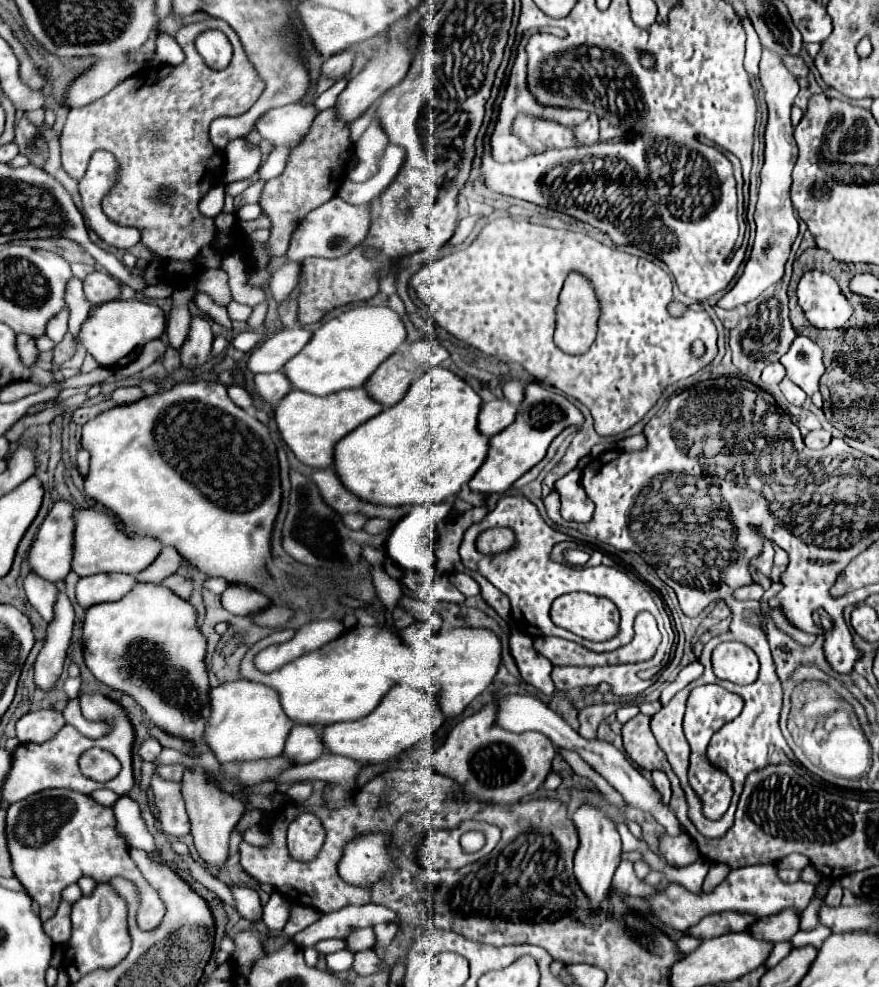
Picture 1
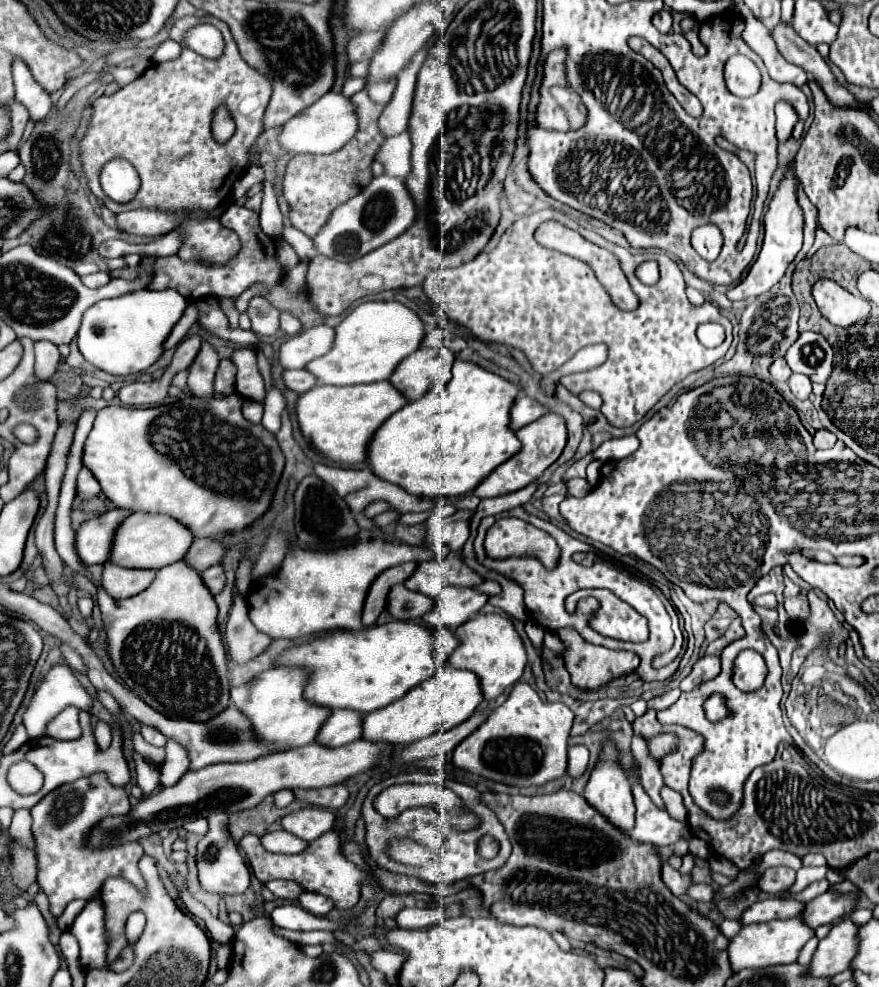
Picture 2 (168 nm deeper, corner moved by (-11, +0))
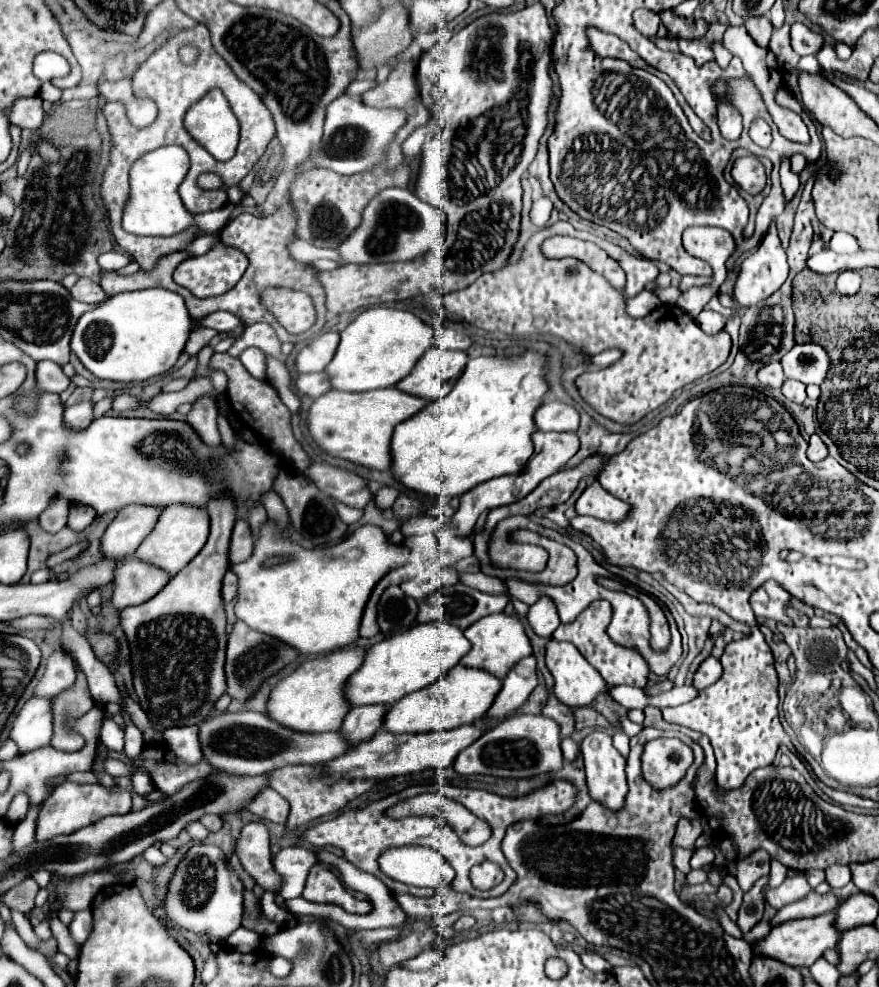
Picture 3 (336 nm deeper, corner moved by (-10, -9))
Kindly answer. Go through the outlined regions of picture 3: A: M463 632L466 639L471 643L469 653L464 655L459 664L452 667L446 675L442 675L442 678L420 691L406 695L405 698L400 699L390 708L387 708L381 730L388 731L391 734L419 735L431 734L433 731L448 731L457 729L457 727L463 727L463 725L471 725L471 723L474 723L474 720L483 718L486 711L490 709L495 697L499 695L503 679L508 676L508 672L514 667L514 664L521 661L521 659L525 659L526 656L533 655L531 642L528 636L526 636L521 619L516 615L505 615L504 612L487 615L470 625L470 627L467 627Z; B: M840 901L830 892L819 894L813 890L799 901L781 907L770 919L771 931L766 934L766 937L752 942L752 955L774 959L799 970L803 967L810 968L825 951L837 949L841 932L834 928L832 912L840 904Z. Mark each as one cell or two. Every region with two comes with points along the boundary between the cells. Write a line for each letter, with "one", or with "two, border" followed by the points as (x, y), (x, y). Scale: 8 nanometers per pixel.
A: two, border (458, 664), (482, 668), (502, 680)
B: two, border (831, 913), (828, 911), (815, 916), (790, 919), (771, 927)

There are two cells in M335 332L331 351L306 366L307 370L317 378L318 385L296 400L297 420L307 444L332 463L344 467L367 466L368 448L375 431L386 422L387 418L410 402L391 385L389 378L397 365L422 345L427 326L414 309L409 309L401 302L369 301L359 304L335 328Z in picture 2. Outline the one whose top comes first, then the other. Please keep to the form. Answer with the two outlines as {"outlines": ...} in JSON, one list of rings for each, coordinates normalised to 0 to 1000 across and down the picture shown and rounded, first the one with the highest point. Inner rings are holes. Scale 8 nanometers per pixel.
{"outlines":[[[[420,305],[408,308],[381,336],[377,356],[348,371],[362,390],[400,391],[443,385],[452,370],[480,350],[486,330],[471,313],[456,306]]],[[[444,385],[400,391],[358,390],[337,405],[340,434],[349,450],[391,473],[419,470],[419,454],[427,437],[466,407]]]]}

